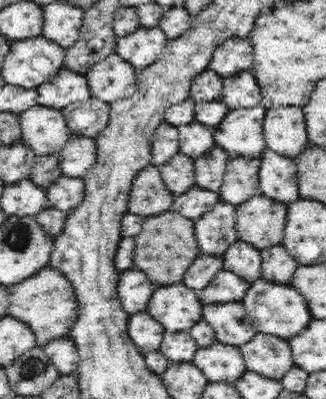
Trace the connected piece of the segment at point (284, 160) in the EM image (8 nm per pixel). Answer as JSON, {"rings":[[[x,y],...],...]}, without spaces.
{"rings":[[[266,147],[258,167],[258,193],[286,205],[298,200],[296,173],[293,158],[284,157]]]}

